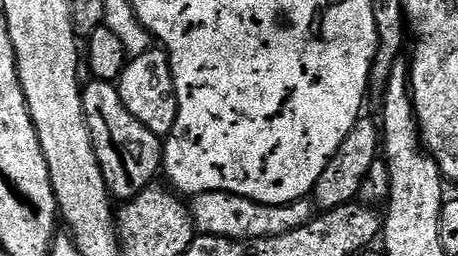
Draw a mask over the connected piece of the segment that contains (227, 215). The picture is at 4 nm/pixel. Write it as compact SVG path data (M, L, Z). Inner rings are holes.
M214 190L194 195L189 205L191 217L195 220L196 231L200 235L216 234L219 238L236 240L272 238L301 228L313 217L313 206L307 198L298 198L296 202L290 202L284 206L262 206L260 202L242 198L236 194L227 194L224 190Z

